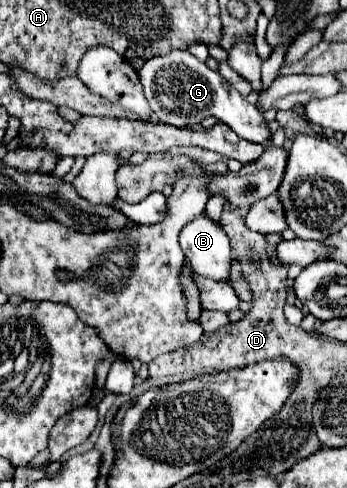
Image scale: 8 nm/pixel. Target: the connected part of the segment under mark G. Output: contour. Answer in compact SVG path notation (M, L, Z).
M171 51L155 59L145 61L139 71L143 83L145 99L161 123L173 127L191 127L201 123L205 117L215 117L217 121L229 125L241 139L251 143L265 143L269 137L267 123L263 121L257 107L239 95L217 71L211 71L205 63L197 61L189 51Z

